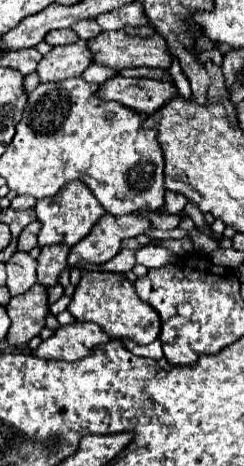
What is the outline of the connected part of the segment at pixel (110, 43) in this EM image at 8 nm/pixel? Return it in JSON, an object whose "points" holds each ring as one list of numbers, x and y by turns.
{"points":[[122,30,102,32,100,36,88,40,88,50,92,52,94,64,108,66,116,72,130,66,152,66,164,70,170,68,168,46,158,34,152,38,130,38]]}

